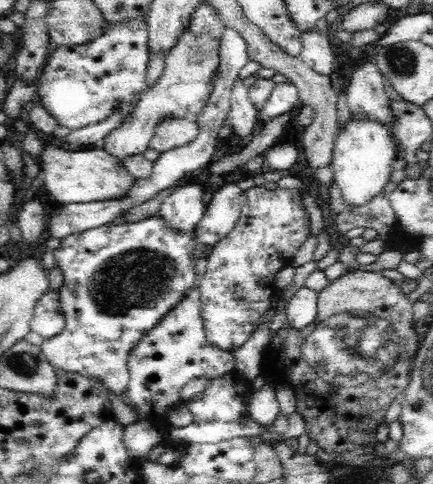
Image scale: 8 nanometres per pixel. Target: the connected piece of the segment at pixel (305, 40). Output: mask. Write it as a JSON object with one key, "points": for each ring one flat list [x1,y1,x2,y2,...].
{"points":[[308,30,301,34,302,50,298,58,305,62,314,72,330,76,334,72,334,50,332,46,335,41,331,36,326,37,318,30]]}

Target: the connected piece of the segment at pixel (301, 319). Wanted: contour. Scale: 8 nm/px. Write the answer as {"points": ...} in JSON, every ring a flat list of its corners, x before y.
{"points":[[300,288,285,306,287,324,296,330,306,328,316,320,318,312,318,293,310,288]]}

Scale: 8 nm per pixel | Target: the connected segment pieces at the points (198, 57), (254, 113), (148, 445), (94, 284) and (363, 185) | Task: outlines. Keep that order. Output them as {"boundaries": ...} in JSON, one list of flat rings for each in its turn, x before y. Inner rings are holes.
{"boundaries":[[[199,2,189,23,184,27,178,42,165,54,165,65,153,85,144,89,135,102,135,108,122,121,122,124,111,130,101,143,102,148,118,159,118,163,129,156,143,153,154,136,154,128,162,118,187,118,196,121,198,114,204,110,206,100,220,68,218,48,225,26,220,20,219,12,212,6]],[[236,78,231,92,231,109,227,112,225,124,230,126,234,136,248,138,257,122,260,124,258,109,250,101,249,88]],[[137,421,125,426,123,443,130,456,138,461,146,460,148,452,163,443,159,428,150,421]],[[152,216,145,220,140,220,140,222,110,224,98,228,91,228,91,230,85,232,78,232,71,236,66,236,66,238,60,239,60,243,62,245,54,251,54,259,52,259,52,261,57,262,57,266,64,274,64,284,60,287,58,296,62,312,64,313,64,317,66,317,66,324,62,332,59,332,57,336,45,339,40,348,45,358,48,359,48,362,50,362,52,366,55,366,57,370,77,372,89,379,95,378,95,380,102,382,111,394,120,396,127,389,130,380,127,364,134,346,146,336,149,330,152,330,152,328,158,324,162,316,166,316,166,312,170,312,170,310,198,284,196,270,194,270,196,266,195,251,197,250,195,230,190,230,190,232,178,232,177,234,175,230,171,230,171,228,167,226,167,223,162,218]],[[354,118,347,122,345,129,338,132,333,146,330,168,333,180,342,191,344,205,360,207,384,191,390,182,392,164,397,159,391,133,383,124,371,118]]]}

